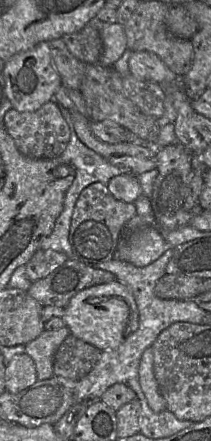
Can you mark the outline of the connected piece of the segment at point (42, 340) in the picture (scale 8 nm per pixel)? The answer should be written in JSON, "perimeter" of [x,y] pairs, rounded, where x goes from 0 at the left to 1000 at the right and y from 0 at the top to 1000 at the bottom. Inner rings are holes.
{"perimeter":[[[318,741],[204,751],[171,769],[118,782],[118,800],[166,823],[180,862],[218,862],[256,853],[261,803],[327,757],[336,755]]]}

